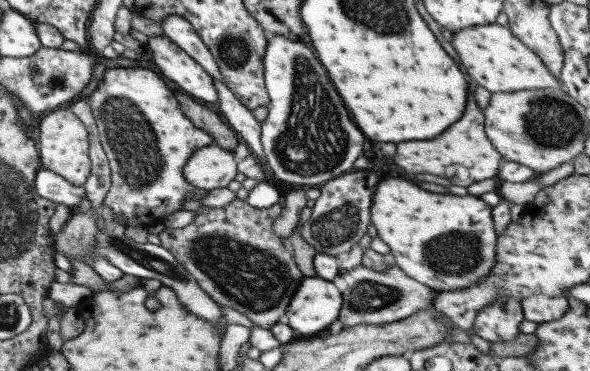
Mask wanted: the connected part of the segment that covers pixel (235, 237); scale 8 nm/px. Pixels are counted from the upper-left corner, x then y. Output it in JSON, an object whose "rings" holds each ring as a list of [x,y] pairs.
{"rings":[[[235,197],[229,206],[203,208],[191,224],[184,228],[165,227],[158,236],[161,246],[166,248],[191,276],[194,276],[199,286],[215,302],[246,314],[255,325],[269,329],[286,314],[290,300],[305,277],[285,243],[273,232],[274,220],[281,212],[283,206],[278,202],[271,208],[259,209]]]}

